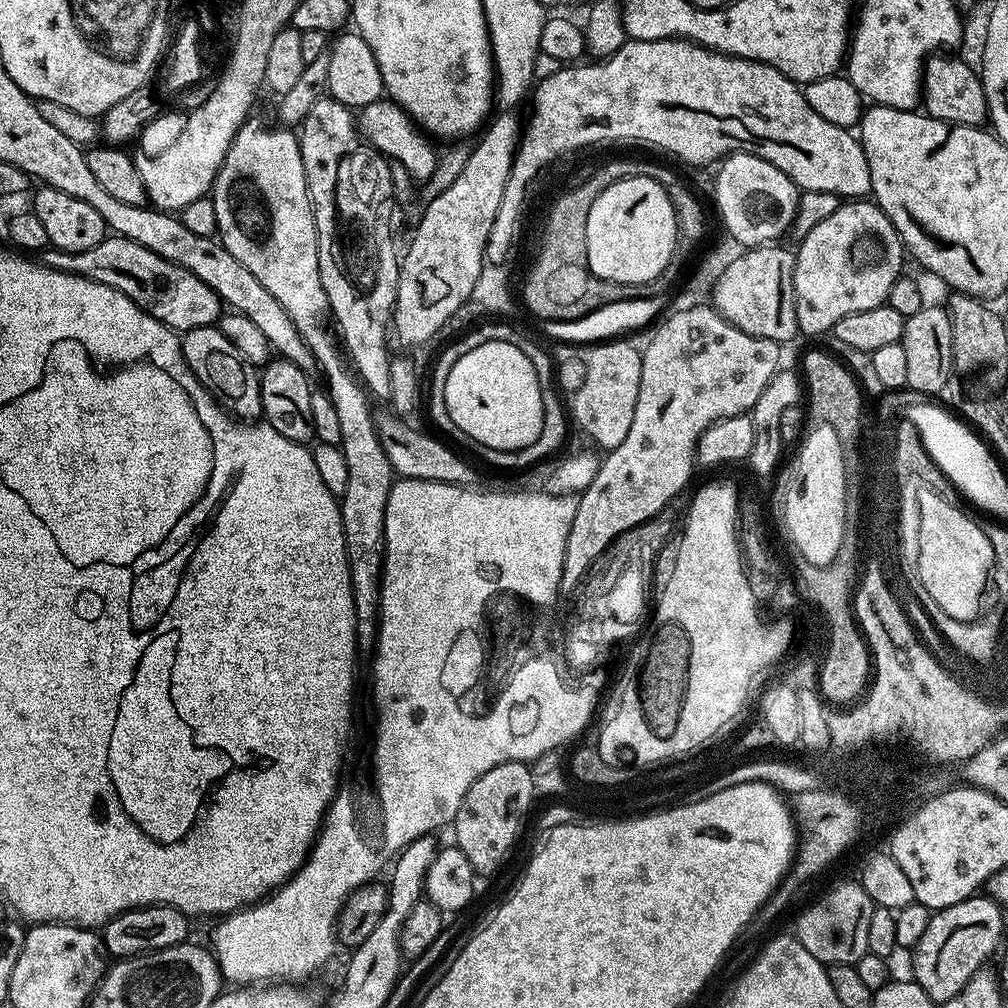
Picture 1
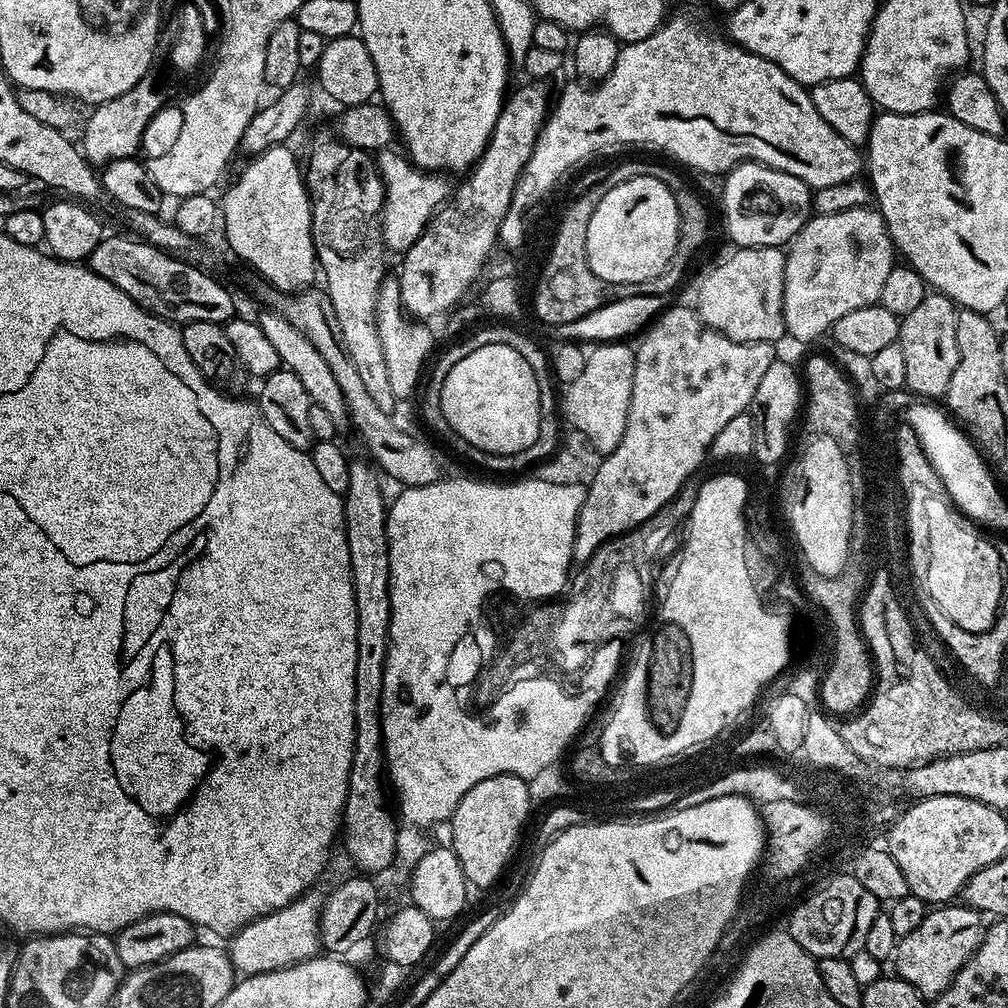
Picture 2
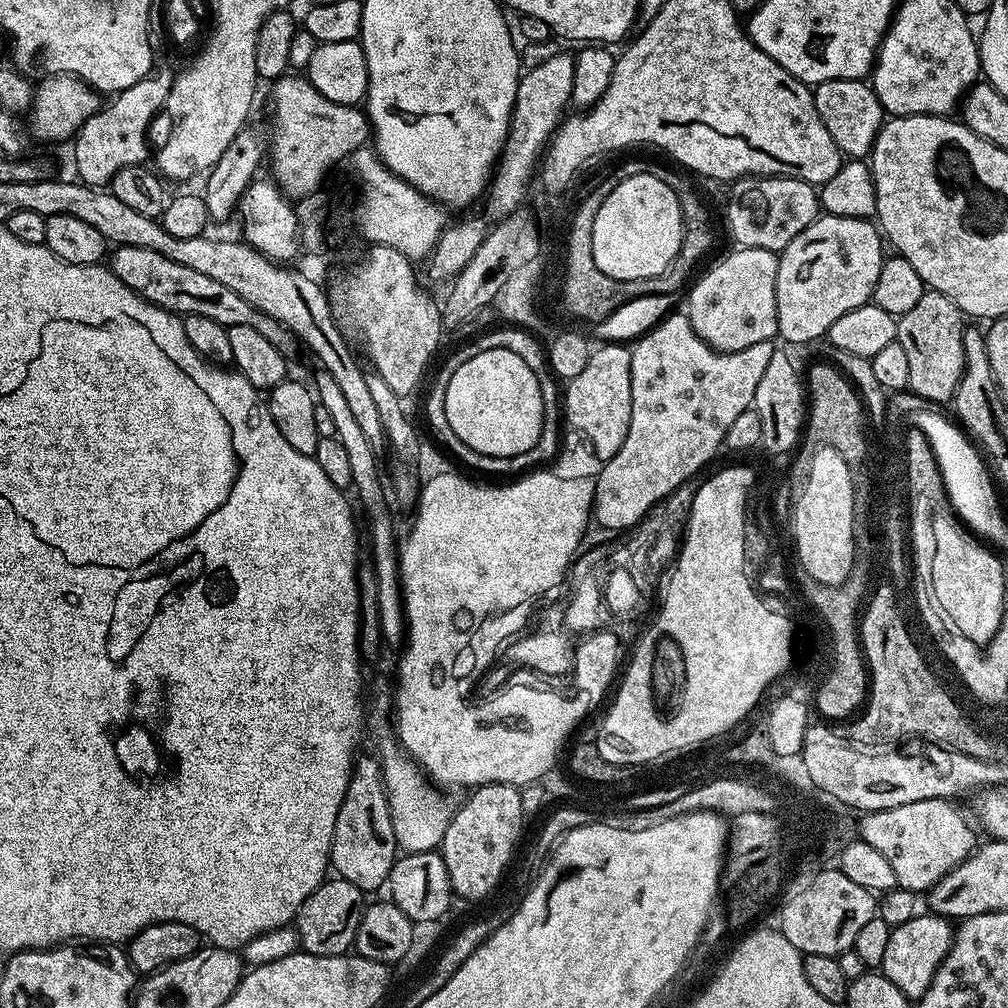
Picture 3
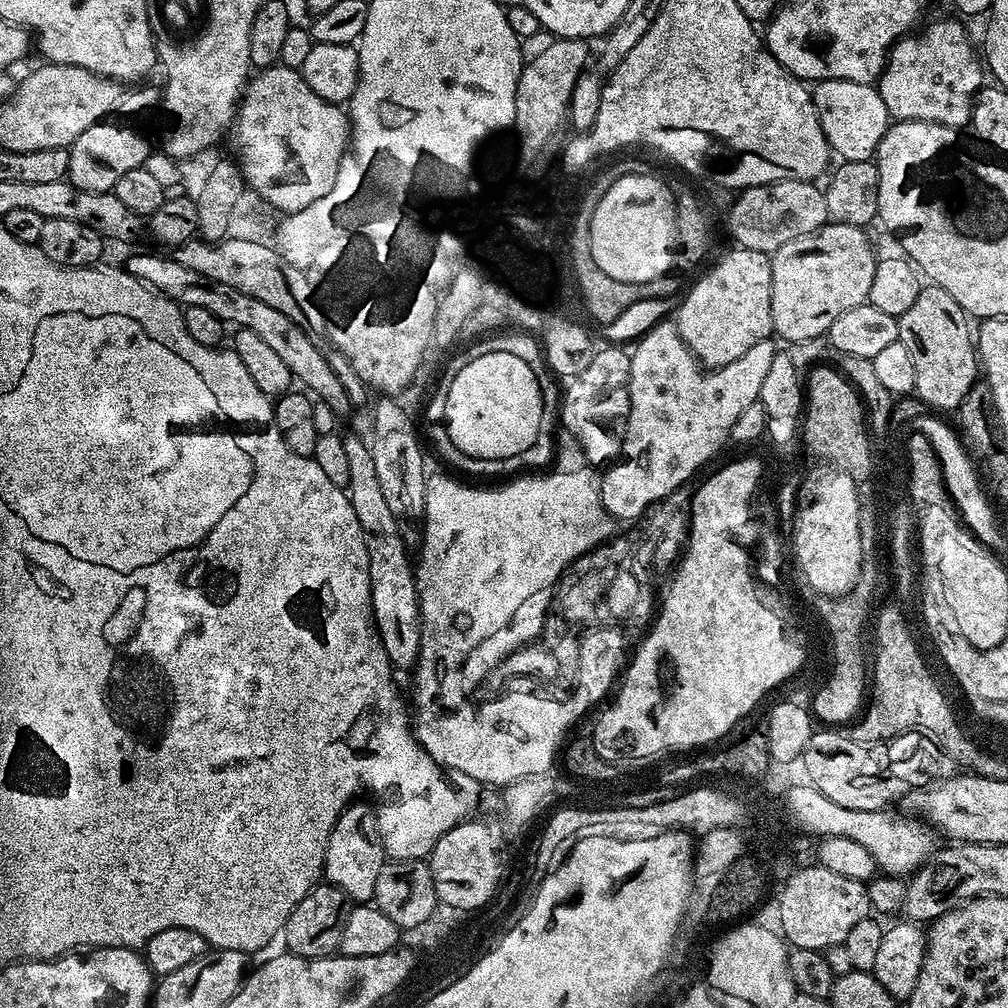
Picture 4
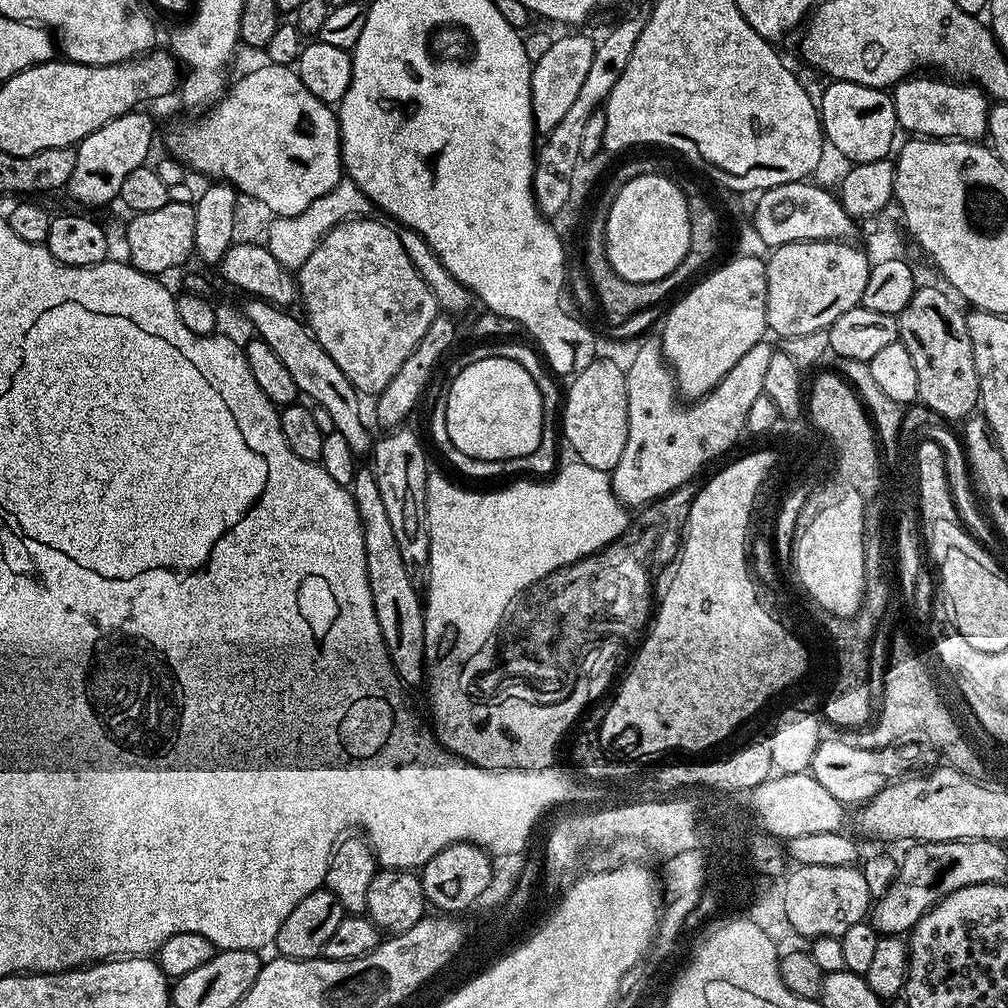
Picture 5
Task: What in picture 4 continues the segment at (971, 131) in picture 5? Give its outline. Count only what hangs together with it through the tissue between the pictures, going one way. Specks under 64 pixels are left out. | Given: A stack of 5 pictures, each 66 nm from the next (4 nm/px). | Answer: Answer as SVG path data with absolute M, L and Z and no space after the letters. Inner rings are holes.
M944 16L941 20L930 20L915 34L897 40L887 53L878 81L882 102L886 102L893 121L934 122L964 130L969 127L972 105L985 83L986 68L977 49L972 49L968 32L959 19Z

